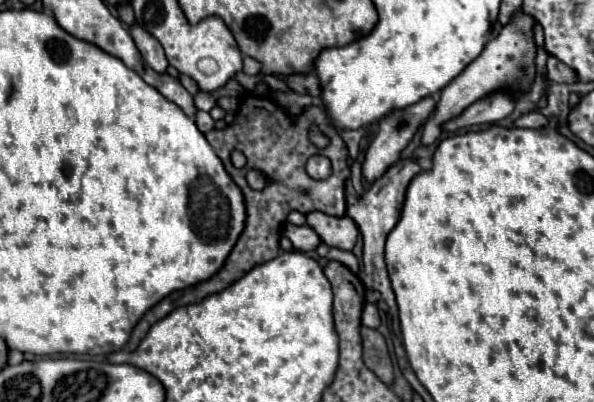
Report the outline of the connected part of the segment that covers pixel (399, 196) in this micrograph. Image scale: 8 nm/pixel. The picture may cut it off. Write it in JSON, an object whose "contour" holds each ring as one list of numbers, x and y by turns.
{"contour":[[399,160,397,164,393,164,385,176,381,176,379,180,373,182,373,186,361,196,357,198,353,192,351,182,347,182,347,216,351,216,363,236,363,270,359,272,359,278,365,282,367,288,381,292,381,298,387,302,389,306,389,316,391,316,391,330,393,334,399,338,401,330,399,330,399,320,397,320,397,302,395,302,395,294,391,290,391,282,387,276,387,268,385,268,385,240,387,234,395,228,399,216,401,216,401,208,403,208,403,200,405,200,405,192,409,182,421,172,419,164,413,160]]}

